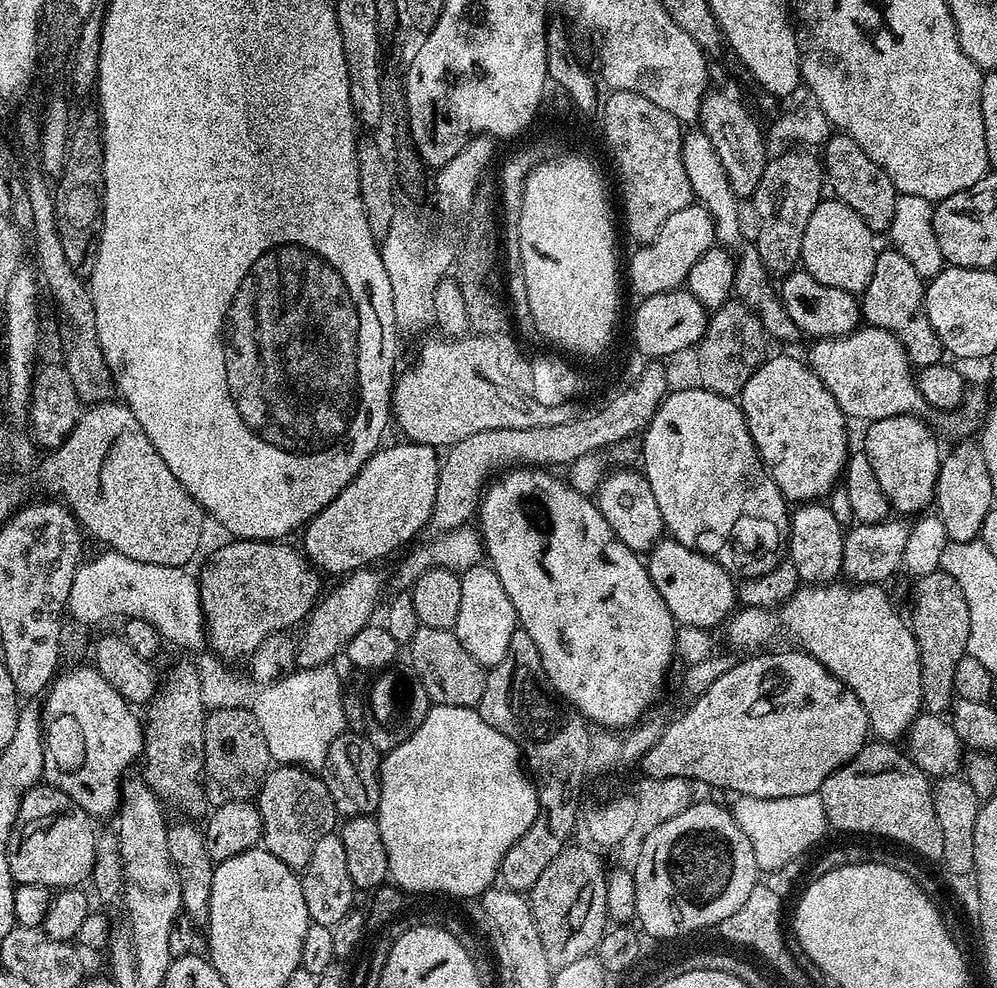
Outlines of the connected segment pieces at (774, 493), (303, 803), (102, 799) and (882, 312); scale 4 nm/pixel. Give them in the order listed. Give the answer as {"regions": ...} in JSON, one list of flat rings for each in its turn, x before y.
{"regions":[[[699,386,669,391,642,433,642,471,654,490,662,522,671,539,709,556,736,578,761,576,779,564,786,552,790,508,748,433,746,418,731,396,719,396]],[[293,764,273,767,264,777,254,803,262,818,263,847,297,874,303,872,306,862,310,862,316,843,338,828,334,798,330,798,326,782,305,767]],[[87,666,88,668,72,668,69,672,61,671,59,675,52,681,50,687,46,692,46,699,43,711,60,712,52,721,47,721,46,731,44,734,44,780,51,784,52,787,62,790,62,794,66,794,78,806,82,806,82,810,86,810,88,815,93,818,99,816,108,816,117,811,120,807,120,790,122,781,125,779,128,767,132,763,139,761,144,755,144,726,141,717,136,717,133,705,129,704,127,700,122,698,122,694,118,694,118,690,114,690,114,686,110,686,110,682,106,682,106,678,102,678,102,674,98,674,98,670,94,666]],[[894,250,887,251,877,251,874,274,870,278,866,290,862,293,863,319,871,327,890,330,890,334,894,334,898,338,898,342,902,342,902,346,908,355,908,360,917,369,941,363,945,359,946,353,942,342,938,338,938,334,934,334,934,326,930,326,930,318,924,309,926,281,920,277,918,270,914,270,914,266,910,266,910,261,907,258,902,258,902,254,898,254]]]}

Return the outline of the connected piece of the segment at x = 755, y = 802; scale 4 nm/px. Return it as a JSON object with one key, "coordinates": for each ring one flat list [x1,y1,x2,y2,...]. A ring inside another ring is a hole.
{"coordinates":[[815,792,790,798,754,798,741,796,730,804,732,816,742,826,754,846,757,869,767,874,786,865,791,859,804,856,811,844,816,844,829,831,822,798]]}

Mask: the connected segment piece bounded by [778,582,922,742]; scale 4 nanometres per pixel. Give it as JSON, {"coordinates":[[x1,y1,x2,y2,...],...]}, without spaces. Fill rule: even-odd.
{"coordinates":[[833,582,831,584,822,584,819,586,801,586,795,594,793,594,786,603,781,604,778,609,780,615,780,624,788,631,788,636,792,640,797,640,799,647,807,652,818,662,822,662,822,666,826,666,833,676,842,680,852,693,858,698,858,702,862,702,862,710,866,710,866,718,868,719,868,726,871,735,880,742,896,742,907,733,908,729,912,727,916,717,922,711,920,699,922,698,922,666,920,665,920,651,918,650,918,642,914,638,909,621,904,620,896,613,896,608,892,605,892,600,883,592,884,589,880,584,857,584,849,587,844,582]]}

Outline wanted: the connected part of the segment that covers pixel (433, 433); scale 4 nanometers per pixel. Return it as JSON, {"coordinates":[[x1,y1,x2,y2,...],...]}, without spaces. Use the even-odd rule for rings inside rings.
{"coordinates":[[467,334,460,339,437,338,438,340,428,340,420,348,420,353,416,356,416,361,409,366,408,369,401,371,395,377,392,385,392,411,391,419,400,427,400,432,405,441,413,444,425,444,437,450,447,449,449,446,462,442,462,438,470,438,470,434,482,434,482,430,502,430,509,428,510,430,530,430,538,426,558,426,562,422,573,419,574,410,572,404,563,404,557,408,550,406,542,406,542,402,538,402,538,398,534,398,534,374,529,357,524,357,524,352,511,340,511,335,502,336,481,336,479,334]]}

